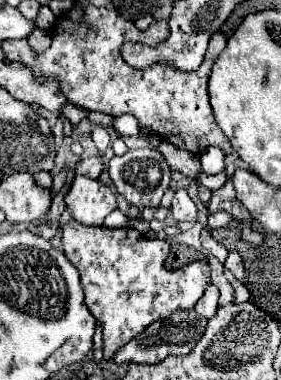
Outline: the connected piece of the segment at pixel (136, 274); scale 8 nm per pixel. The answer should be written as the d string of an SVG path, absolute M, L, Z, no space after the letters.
M68 222L62 230L62 246L66 258L78 268L84 288L84 302L102 326L104 360L138 336L156 320L168 318L176 310L190 310L204 294L210 282L210 266L204 260L192 262L178 270L166 270L166 240L150 240L134 228L82 226Z

